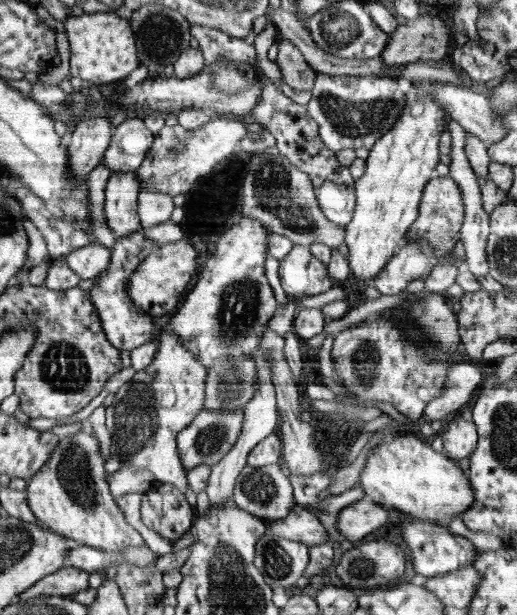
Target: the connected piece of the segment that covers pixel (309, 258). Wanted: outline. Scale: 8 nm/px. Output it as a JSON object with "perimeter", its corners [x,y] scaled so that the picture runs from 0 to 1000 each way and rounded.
{"perimeter":[[[569,398],[540,426],[545,468],[563,486],[623,478],[650,467],[650,460],[642,460],[642,452],[634,450],[631,429],[600,413],[596,398]]]}

